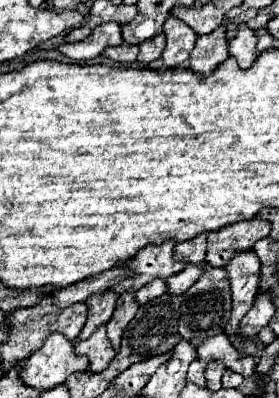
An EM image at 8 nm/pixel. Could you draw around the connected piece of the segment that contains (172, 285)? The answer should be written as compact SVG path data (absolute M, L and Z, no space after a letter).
M187 265L181 273L167 279L167 293L181 295L183 291L187 291L187 287L191 287L191 283L195 283L195 279L199 279L201 271L201 265Z

